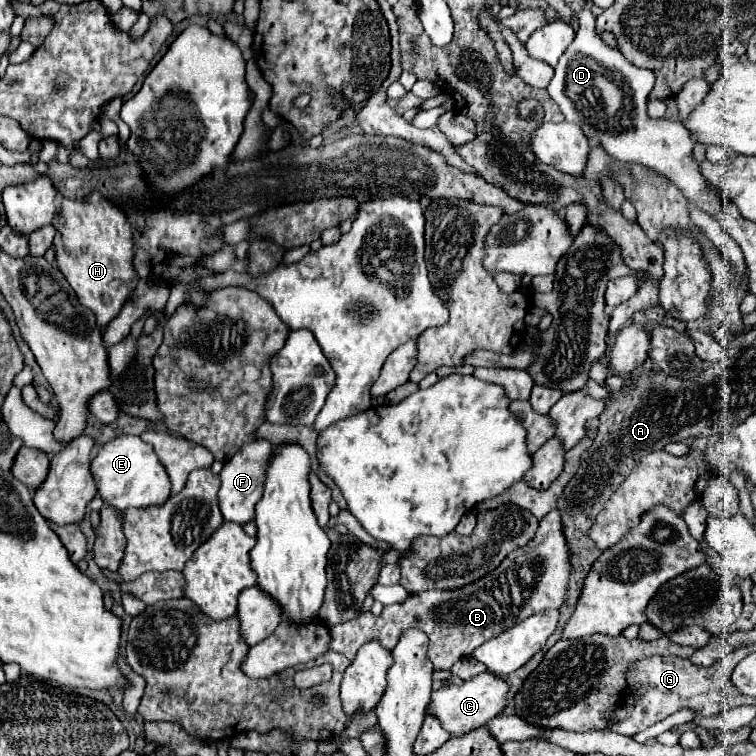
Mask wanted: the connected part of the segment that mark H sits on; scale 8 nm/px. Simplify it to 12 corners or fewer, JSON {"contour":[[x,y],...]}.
{"contour":[[64,199],[56,263],[106,327],[138,285],[126,215]]}

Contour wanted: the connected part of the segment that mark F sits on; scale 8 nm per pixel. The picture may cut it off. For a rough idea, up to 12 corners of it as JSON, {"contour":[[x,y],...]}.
{"contour":[[242,445],[218,491],[226,521],[246,525],[264,493],[274,445]]}

